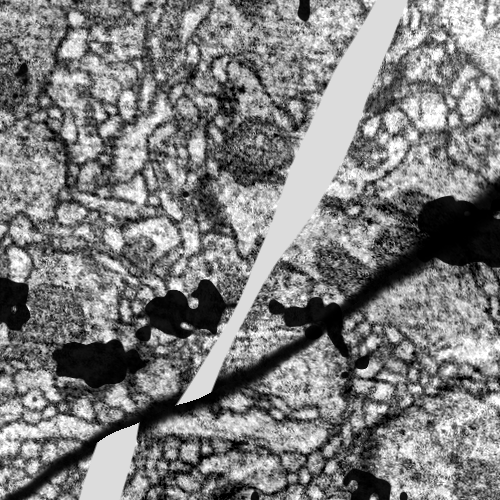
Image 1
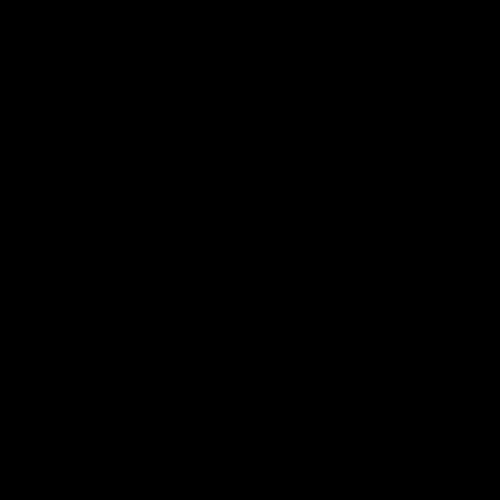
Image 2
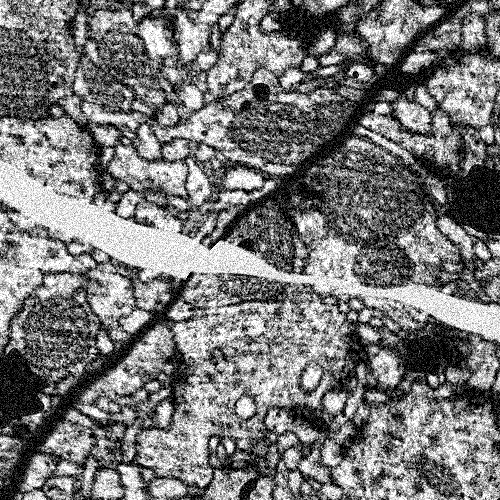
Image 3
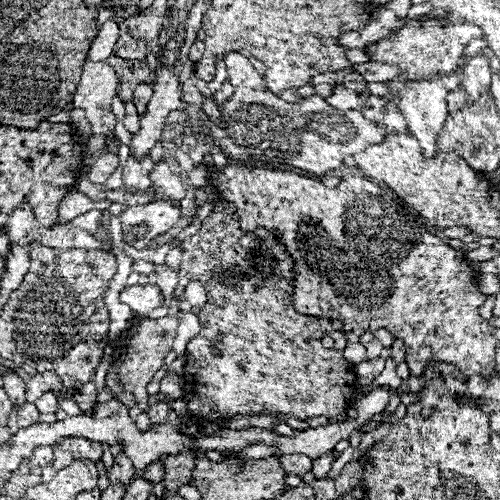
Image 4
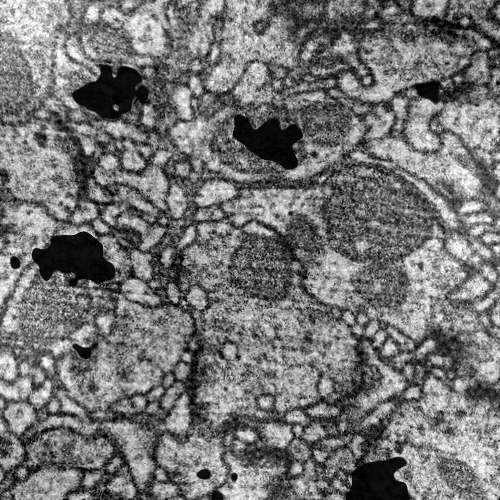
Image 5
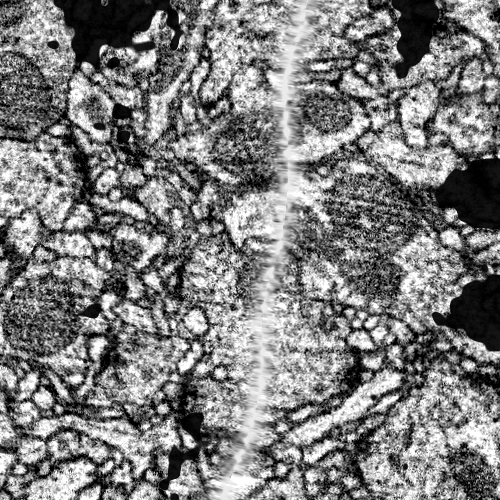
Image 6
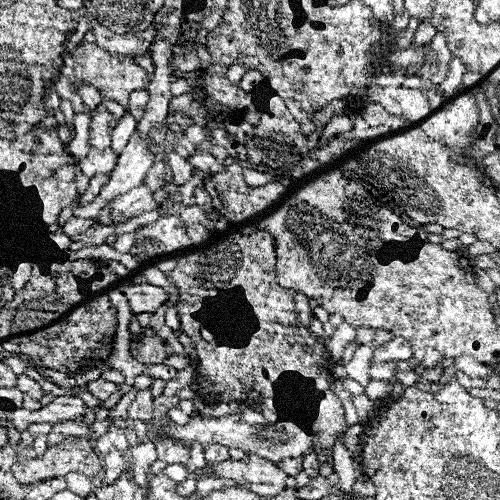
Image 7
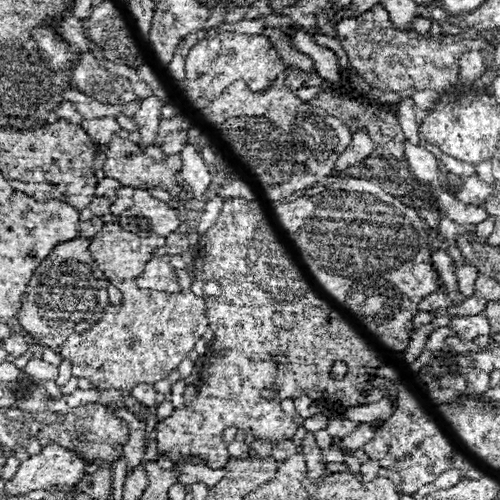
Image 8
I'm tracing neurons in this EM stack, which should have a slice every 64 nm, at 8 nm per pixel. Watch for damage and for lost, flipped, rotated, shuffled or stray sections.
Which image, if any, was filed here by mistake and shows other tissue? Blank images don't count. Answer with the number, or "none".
none

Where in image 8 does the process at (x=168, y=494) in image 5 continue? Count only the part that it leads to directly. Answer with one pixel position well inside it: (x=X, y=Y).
(x=188, y=474)

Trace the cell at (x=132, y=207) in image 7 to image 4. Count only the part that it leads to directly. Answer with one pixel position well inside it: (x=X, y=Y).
(x=136, y=173)

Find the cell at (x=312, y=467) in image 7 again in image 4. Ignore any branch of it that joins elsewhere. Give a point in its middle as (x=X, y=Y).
(x=321, y=469)

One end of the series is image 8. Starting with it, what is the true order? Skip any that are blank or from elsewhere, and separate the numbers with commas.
8, 3, 5, 6, 4, 1, 7

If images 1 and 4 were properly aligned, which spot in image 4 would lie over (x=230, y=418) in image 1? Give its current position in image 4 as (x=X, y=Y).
(x=228, y=435)

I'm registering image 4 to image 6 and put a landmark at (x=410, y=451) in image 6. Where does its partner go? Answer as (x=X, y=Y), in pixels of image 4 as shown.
(x=406, y=468)

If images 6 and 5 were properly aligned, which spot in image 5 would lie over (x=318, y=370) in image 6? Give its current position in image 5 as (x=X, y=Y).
(x=323, y=371)

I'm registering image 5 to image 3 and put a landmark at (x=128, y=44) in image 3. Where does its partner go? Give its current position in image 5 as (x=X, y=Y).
(x=114, y=40)

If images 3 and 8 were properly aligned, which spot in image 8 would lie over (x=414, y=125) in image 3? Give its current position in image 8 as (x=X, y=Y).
(x=413, y=164)

